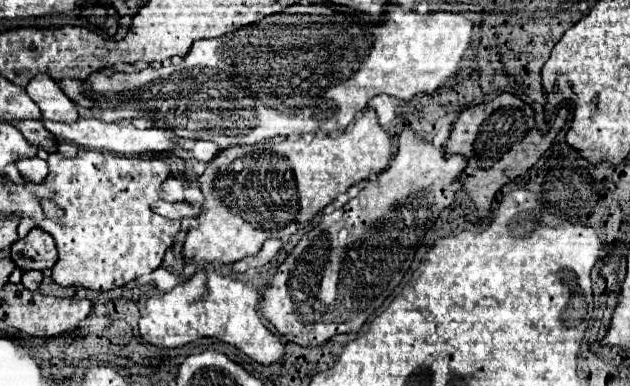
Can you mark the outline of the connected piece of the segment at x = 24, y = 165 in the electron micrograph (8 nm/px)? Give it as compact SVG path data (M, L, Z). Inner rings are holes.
M38 157L22 159L16 163L16 167L22 173L22 177L30 183L42 183L48 175L48 163L44 159L38 159Z

